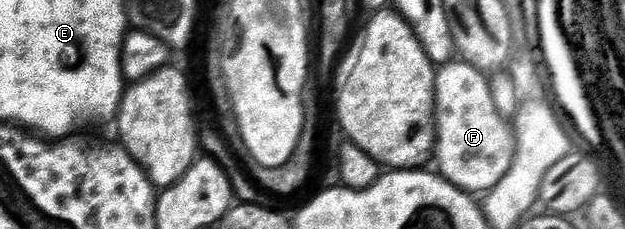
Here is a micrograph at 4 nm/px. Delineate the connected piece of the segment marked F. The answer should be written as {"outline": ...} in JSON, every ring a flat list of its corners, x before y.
{"outline":[[471,64,440,66,435,73,435,157,440,176,470,195,485,195,507,174,514,154,514,130,495,111,489,77]]}

